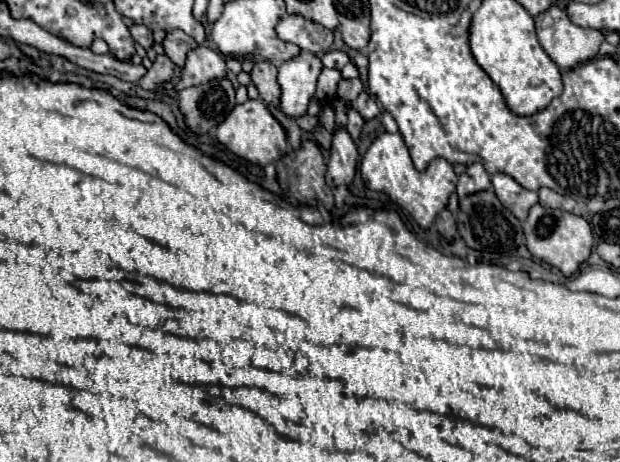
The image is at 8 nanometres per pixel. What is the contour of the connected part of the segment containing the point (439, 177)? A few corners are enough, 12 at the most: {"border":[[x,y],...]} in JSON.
{"border":[[380,134],[360,162],[370,190],[430,228],[456,190],[444,158],[424,172],[400,134]]}

